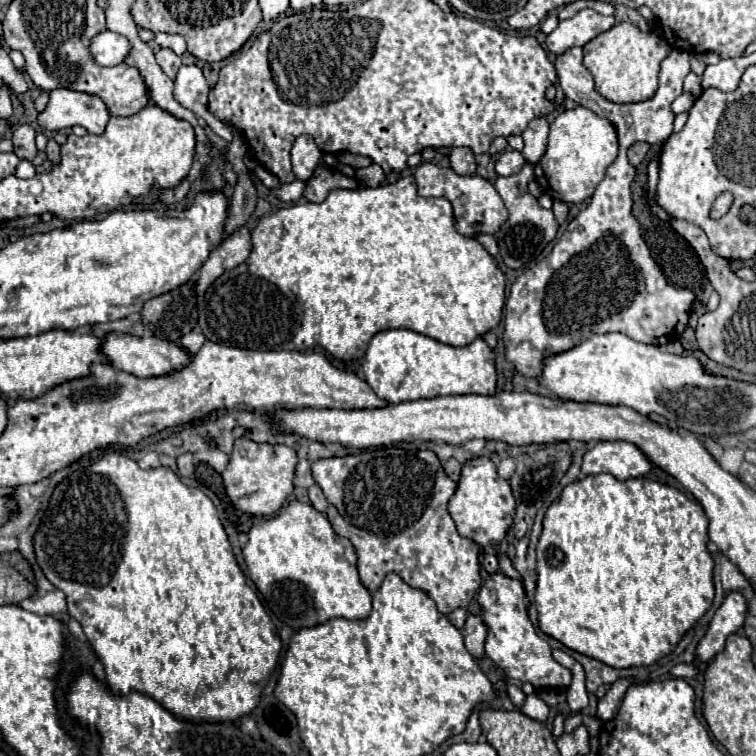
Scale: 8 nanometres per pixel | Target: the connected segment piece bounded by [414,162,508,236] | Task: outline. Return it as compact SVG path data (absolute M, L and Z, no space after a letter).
M422 162L414 170L414 178L416 178L416 184L418 184L418 194L420 196L444 196L452 202L454 216L458 220L458 230L464 236L478 236L482 232L496 234L508 218L506 206L504 206L500 194L496 192L496 188L486 178L482 178L478 174L460 176L452 168L440 168L436 164Z

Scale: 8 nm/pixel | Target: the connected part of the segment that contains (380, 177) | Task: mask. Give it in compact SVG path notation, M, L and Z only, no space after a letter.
M370 164L368 168L362 168L362 170L356 170L356 180L362 184L362 186L370 186L370 188L376 188L384 182L384 172L380 166L376 164Z

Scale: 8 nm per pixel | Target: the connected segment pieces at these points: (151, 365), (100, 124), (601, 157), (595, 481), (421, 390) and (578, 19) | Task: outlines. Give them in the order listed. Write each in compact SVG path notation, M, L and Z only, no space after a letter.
M106 334L104 346L102 346L104 356L112 362L114 368L124 370L128 374L134 374L138 378L158 378L158 376L168 376L176 370L182 370L184 366L190 364L192 356L176 346L174 342L168 340L160 340L160 338L134 338L134 336L120 336L120 334Z
M58 88L50 92L50 102L46 106L44 112L38 114L38 122L42 128L56 132L56 130L64 130L64 128L72 128L72 126L82 126L86 128L90 134L102 134L106 130L106 124L110 120L110 112L108 106L94 94L84 94L84 92L74 92L68 88Z
M574 108L558 114L550 124L548 148L540 162L534 166L534 176L544 194L552 200L566 204L580 204L596 192L606 168L618 156L618 138L612 124L596 116L588 108Z
M596 474L596 476L584 476L564 488L560 498L550 504L550 508L544 514L542 522L542 536L536 548L536 574L538 574L538 586L536 586L536 608L538 608L538 626L544 634L552 636L554 640L562 642L566 648L580 652L584 656L590 656L594 660L600 660L612 668L632 668L632 666L650 666L668 652L674 650L678 640L688 632L700 616L706 614L706 610L712 606L714 598L714 582L712 582L712 556L706 550L708 542L708 518L702 510L702 506L696 500L690 500L686 494L682 494L678 488L646 480L646 478L628 478L628 480L616 480L610 474Z
M382 330L370 340L362 370L372 390L390 404L448 394L496 392L494 352L486 346L484 338L476 338L470 346L454 348L412 330Z
M592 8L580 10L574 18L562 20L554 32L546 36L546 50L554 56L564 54L572 46L584 46L598 34L614 26L614 16L602 16Z

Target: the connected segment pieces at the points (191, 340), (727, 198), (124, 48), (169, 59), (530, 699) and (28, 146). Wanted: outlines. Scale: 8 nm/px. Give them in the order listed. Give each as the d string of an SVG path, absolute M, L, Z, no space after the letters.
M190 332L190 334L186 334L186 336L182 338L182 346L184 346L190 354L196 354L196 352L202 348L204 342L206 342L206 338L204 338L200 332Z
M730 192L720 194L712 205L710 216L719 219L725 215L733 203L733 195Z
M106 30L96 38L92 38L92 56L100 66L122 64L128 54L130 54L130 42L122 34Z
M160 48L160 50L156 52L156 60L158 60L162 72L164 72L168 78L174 80L176 74L178 74L178 68L182 66L182 60L180 60L170 48Z
M528 694L526 696L526 702L524 702L524 706L520 710L526 716L530 716L532 720L540 720L540 722L544 722L548 718L548 712L550 712L548 704L544 700L540 700L538 694Z
M22 124L18 128L14 128L14 136L12 136L12 142L14 142L14 154L18 158L24 158L24 160L34 160L36 156L36 144L34 144L34 128L30 124Z

